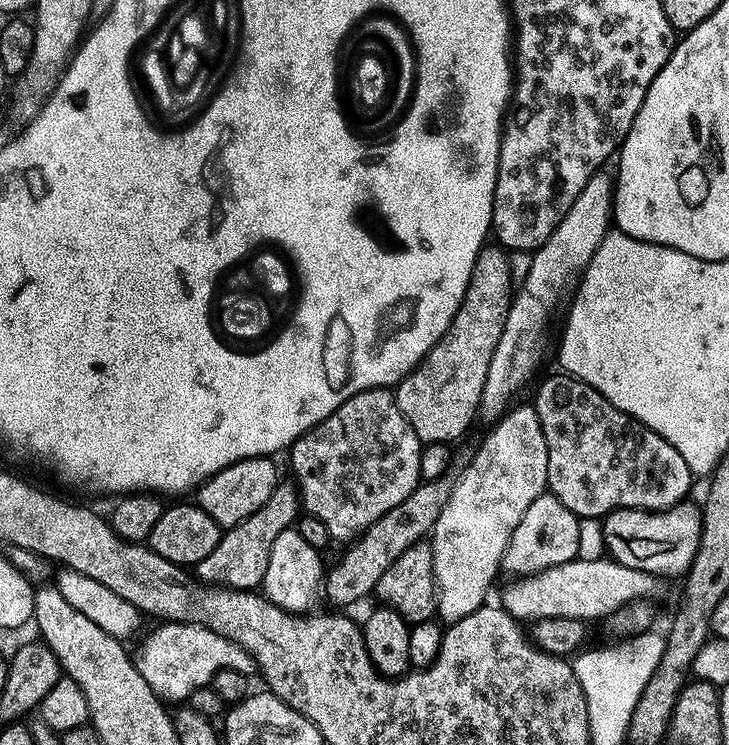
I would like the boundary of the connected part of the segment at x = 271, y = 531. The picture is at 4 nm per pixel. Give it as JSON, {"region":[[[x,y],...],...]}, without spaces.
{"region":[[[277,483],[274,494],[266,498],[266,506],[262,510],[254,510],[250,518],[246,518],[238,526],[227,529],[221,535],[218,546],[213,552],[206,554],[202,562],[194,566],[194,576],[201,585],[219,586],[221,588],[238,588],[241,590],[259,589],[259,584],[269,579],[270,552],[274,540],[287,528],[295,525],[302,512],[302,497],[295,483]]]}

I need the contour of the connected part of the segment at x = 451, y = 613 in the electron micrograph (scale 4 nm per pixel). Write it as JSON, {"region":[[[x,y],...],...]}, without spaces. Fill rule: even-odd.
{"region":[[[526,402],[521,408],[509,407],[489,428],[492,429],[485,434],[480,449],[465,466],[460,481],[453,483],[452,494],[430,533],[437,589],[437,617],[447,625],[461,621],[467,614],[484,606],[488,588],[497,572],[499,574],[501,571],[505,548],[518,522],[531,502],[543,495],[548,487],[546,438],[543,437],[542,424],[533,405]]]}

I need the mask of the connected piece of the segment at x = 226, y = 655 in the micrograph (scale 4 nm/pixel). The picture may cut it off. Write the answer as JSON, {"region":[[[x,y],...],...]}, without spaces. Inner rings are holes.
{"region":[[[164,622],[156,628],[140,644],[140,649],[134,652],[136,669],[146,678],[146,686],[154,690],[154,694],[165,702],[180,700],[176,702],[191,701],[193,694],[199,688],[209,687],[214,678],[222,670],[238,670],[245,674],[253,671],[252,657],[246,654],[246,650],[239,648],[234,642],[230,642],[225,636],[220,636],[212,628],[206,628],[202,624],[177,624],[175,622]]]}

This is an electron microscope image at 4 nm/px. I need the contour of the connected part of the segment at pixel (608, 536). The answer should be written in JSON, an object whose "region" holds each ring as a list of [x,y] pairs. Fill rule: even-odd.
{"region":[[[692,502],[676,504],[664,512],[647,512],[641,508],[619,508],[617,512],[609,512],[603,517],[604,544],[608,547],[607,555],[622,566],[632,567],[634,570],[651,572],[657,578],[663,576],[683,577],[688,567],[694,562],[696,551],[700,545],[702,534],[702,512]]]}

